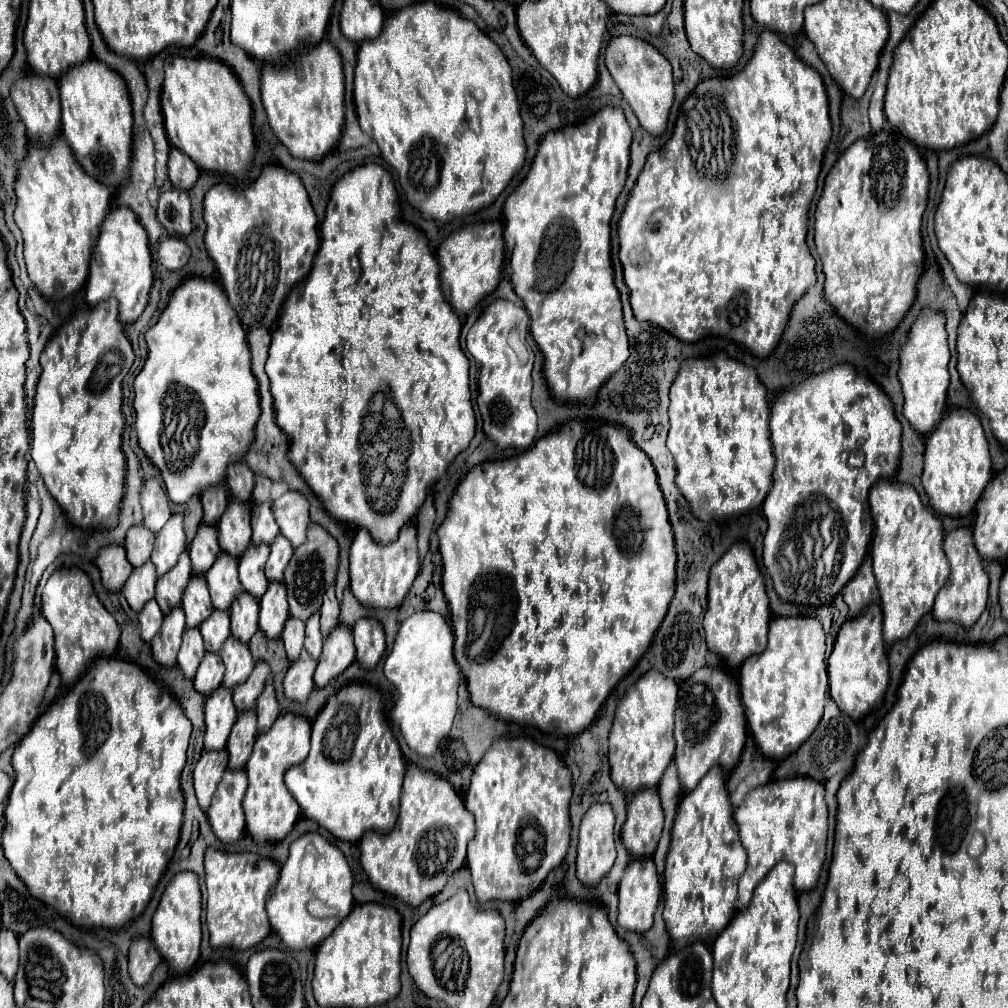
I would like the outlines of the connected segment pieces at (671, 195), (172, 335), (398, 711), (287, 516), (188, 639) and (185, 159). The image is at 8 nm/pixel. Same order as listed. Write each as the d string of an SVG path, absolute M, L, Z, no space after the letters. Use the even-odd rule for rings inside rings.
M763 32L759 44L747 66L735 74L733 78L707 78L697 84L691 96L683 102L681 112L675 122L673 136L659 150L659 158L647 158L635 188L627 200L627 206L619 218L617 236L619 236L619 260L625 274L625 284L631 292L631 306L637 320L651 322L671 332L675 338L683 342L697 342L701 334L721 334L743 346L747 346L755 356L769 356L769 352L777 346L783 328L787 326L789 312L793 304L807 292L809 286L815 284L815 260L809 254L805 244L807 236L807 212L809 204L817 190L817 176L821 172L821 160L825 148L831 140L831 122L827 108L827 94L819 72L805 62L801 62L795 52L783 44L775 32Z
M191 276L177 286L157 324L147 330L145 340L149 356L135 378L137 438L149 460L161 470L169 498L183 504L203 488L223 482L227 464L241 460L251 446L259 418L257 380L249 368L245 330L227 304L223 288L213 280ZM173 416L177 418L175 436L165 436Z
M427 610L415 612L403 620L383 672L399 692L399 702L389 712L393 722L399 724L409 748L419 756L429 758L439 740L451 730L457 712L459 668L453 660L453 630L447 620L441 614Z
M289 490L281 498L275 500L275 518L281 528L281 534L297 548L303 544L307 528L309 528L309 502L303 494Z
M187 628L183 632L183 642L179 648L179 656L177 656L177 664L183 670L183 674L187 678L193 678L199 666L199 660L203 658L203 638L199 628Z
M171 148L171 152L169 152L167 170L169 170L169 180L175 188L191 190L199 178L197 164L187 154L179 152L177 148Z

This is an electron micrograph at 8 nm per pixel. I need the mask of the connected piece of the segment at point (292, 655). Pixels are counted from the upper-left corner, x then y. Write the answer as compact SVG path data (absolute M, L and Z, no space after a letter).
M287 618L281 640L285 642L287 658L293 662L297 660L299 652L303 650L303 632L305 632L305 622L299 618Z

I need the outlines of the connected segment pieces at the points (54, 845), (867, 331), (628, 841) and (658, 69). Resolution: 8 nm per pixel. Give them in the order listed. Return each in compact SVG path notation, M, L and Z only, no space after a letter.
M99 656L85 676L73 684L73 688L55 700L33 724L33 728L27 732L27 736L21 740L21 746L15 748L15 754L11 758L15 780L9 792L7 808L5 808L5 830L3 830L3 848L5 856L15 870L15 874L27 884L29 892L43 900L45 904L53 906L59 914L69 918L75 926L85 928L121 928L123 924L135 920L143 914L145 906L149 904L149 898L157 886L157 880L161 878L163 870L167 868L167 862L173 856L173 850L179 840L179 830L183 824L183 790L181 790L181 770L185 768L185 752L191 736L191 722L187 720L181 704L167 696L167 690L159 686L139 664L121 660L115 656Z
M887 130L873 132L869 138L851 144L825 178L815 212L815 248L825 272L825 300L835 308L839 318L867 338L877 340L889 334L913 304L915 286L923 272L921 216L927 206L927 190L929 174L921 152L903 138L901 156L901 138Z
M655 788L639 790L627 806L621 840L633 858L651 856L663 830L663 808Z
M615 36L605 48L605 66L613 76L615 84L619 86L625 102L633 108L635 116L639 118L639 124L651 134L661 134L667 126L669 108L675 96L669 60L663 58L655 46L641 38Z

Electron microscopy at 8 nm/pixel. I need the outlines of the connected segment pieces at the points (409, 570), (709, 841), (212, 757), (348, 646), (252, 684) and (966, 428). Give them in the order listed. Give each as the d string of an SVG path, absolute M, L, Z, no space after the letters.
M405 524L399 530L399 536L389 544L375 542L365 528L357 530L357 536L349 552L349 574L351 574L351 592L361 604L373 608L401 606L417 572L419 572L419 556L417 556L417 534L413 524Z
M717 764L699 786L687 792L679 804L671 846L665 858L665 910L663 918L673 946L681 948L691 940L713 940L735 914L737 884L747 870L747 852L739 844L739 830L727 792L727 774Z
M219 750L219 752L203 752L195 770L193 770L193 788L199 800L199 806L203 810L209 808L211 798L215 794L215 788L227 768L227 760L229 754L227 750Z
M337 624L329 636L323 640L323 654L319 658L319 666L315 670L315 686L323 688L333 678L337 678L351 662L355 660L355 646L351 628L345 624Z
M257 662L253 672L249 674L249 678L243 684L233 686L233 702L239 712L255 708L255 700L259 698L259 692L263 692L263 684L265 684L265 678L269 676L269 672L271 670L269 670L267 662Z
M965 408L951 410L943 416L937 428L927 434L925 470L921 482L931 506L939 514L965 516L975 508L983 488L987 486L987 480L991 480L991 456L981 420Z

